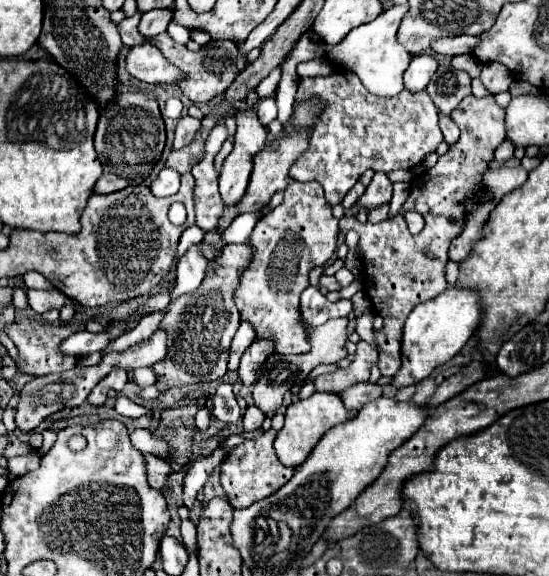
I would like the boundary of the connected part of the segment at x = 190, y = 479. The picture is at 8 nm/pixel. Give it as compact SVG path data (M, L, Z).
M235 434L235 436L229 436L223 444L223 448L217 448L209 458L199 458L195 462L189 462L189 472L185 476L185 486L183 486L183 502L185 502L185 508L193 508L195 504L195 496L197 492L205 486L205 482L209 480L213 468L217 464L221 464L225 460L225 456L235 448L239 446L243 440L247 440L245 434Z

